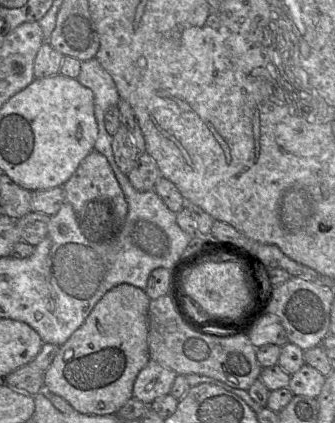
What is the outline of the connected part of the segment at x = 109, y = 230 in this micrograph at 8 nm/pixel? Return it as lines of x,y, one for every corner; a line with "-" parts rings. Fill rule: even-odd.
92,150
62,187
65,190
66,202
71,204
79,227
88,240
111,241
119,233
128,212
128,203
104,155

